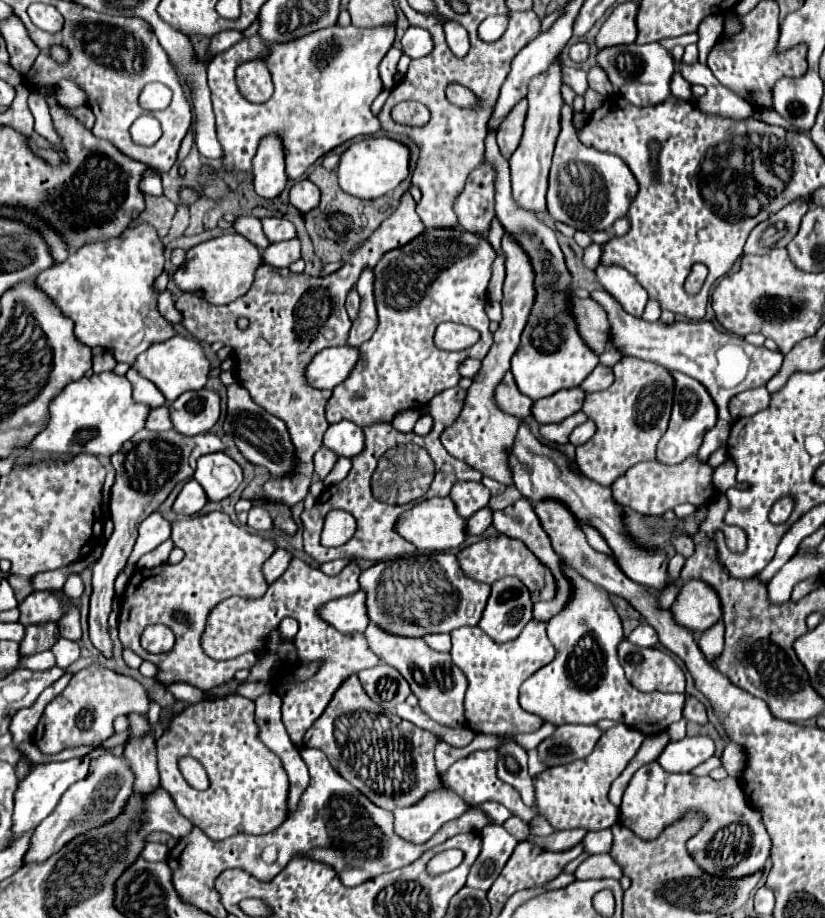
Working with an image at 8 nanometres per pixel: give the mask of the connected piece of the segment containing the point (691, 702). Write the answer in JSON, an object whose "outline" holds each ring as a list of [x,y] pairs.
{"outline":[[[686,697],[686,707],[684,707],[684,719],[686,721],[694,721],[698,725],[706,725],[706,709],[704,705],[696,699],[696,697]]]}

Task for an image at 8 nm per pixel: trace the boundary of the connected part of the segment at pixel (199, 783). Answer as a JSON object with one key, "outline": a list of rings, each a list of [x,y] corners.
{"outline":[[[183,757],[179,761],[179,769],[187,782],[191,782],[193,788],[203,791],[209,787],[208,776],[202,765],[192,757]]]}

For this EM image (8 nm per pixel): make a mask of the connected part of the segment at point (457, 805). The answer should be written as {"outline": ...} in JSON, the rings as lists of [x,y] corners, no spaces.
{"outline":[[[444,787],[412,807],[394,809],[394,829],[400,839],[424,845],[446,821],[460,817],[466,809],[468,805],[454,791]]]}

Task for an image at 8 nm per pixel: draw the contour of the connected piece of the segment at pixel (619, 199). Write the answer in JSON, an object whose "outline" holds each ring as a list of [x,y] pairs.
{"outline":[[[562,105],[560,119],[560,135],[554,149],[554,159],[550,167],[548,181],[548,213],[554,221],[562,221],[574,229],[594,233],[612,227],[618,217],[624,217],[632,199],[638,193],[638,183],[628,169],[628,165],[612,155],[586,147],[578,139],[578,129],[572,123],[574,111],[571,107]]]}

